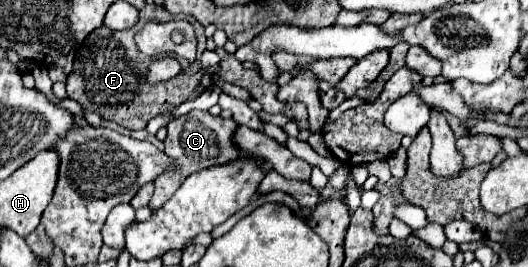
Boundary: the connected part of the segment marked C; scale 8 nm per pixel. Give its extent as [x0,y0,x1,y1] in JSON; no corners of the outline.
[149,111,245,209]

